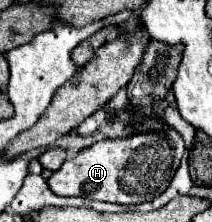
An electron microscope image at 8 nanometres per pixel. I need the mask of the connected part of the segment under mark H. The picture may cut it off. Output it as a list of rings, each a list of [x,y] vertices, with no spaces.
[[[174,129],[136,133],[124,139],[106,139],[82,149],[76,157],[66,159],[64,165],[48,179],[50,189],[62,197],[88,197],[110,203],[144,203],[144,197],[160,193],[160,183],[168,183],[168,171],[176,171],[184,155],[184,141]]]

